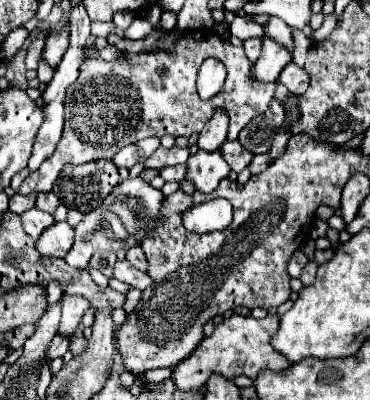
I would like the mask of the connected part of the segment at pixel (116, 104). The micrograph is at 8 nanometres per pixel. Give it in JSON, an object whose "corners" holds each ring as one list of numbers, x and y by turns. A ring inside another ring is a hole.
{"corners":[[199,29,179,37,169,51,149,51,149,53,123,53,115,61,85,59,79,71,79,79,67,89,65,99,65,129,57,143,55,153,31,173,19,191,23,195,51,191,59,171,65,163,87,163,91,159,113,159,115,153,145,137,163,135,185,135,191,137,199,133,203,125,213,117,215,109,223,109,229,115,227,139,235,141,241,129,257,115,263,115,273,99,277,83,267,83,267,87,255,87,247,79,251,71,251,61,243,53,243,47,231,45,229,39,213,33,211,29],[207,57,215,57,227,65,227,81,221,93,209,101,201,101,195,81,201,63],[165,69,165,75,157,71]]}

